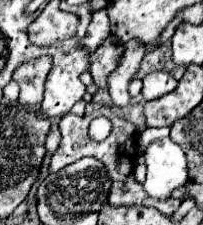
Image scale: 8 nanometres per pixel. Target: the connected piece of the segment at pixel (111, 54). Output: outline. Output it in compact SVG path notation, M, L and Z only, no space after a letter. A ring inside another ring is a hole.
M109 35L107 41L95 53L91 53L89 73L97 87L101 87L101 89L107 87L107 75L117 69L117 59L123 51L125 51L123 43L115 35Z

